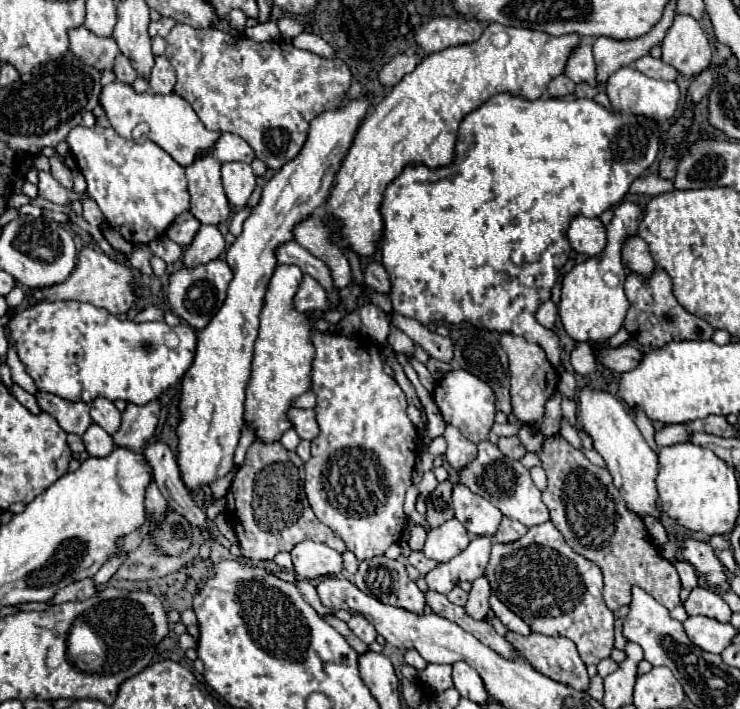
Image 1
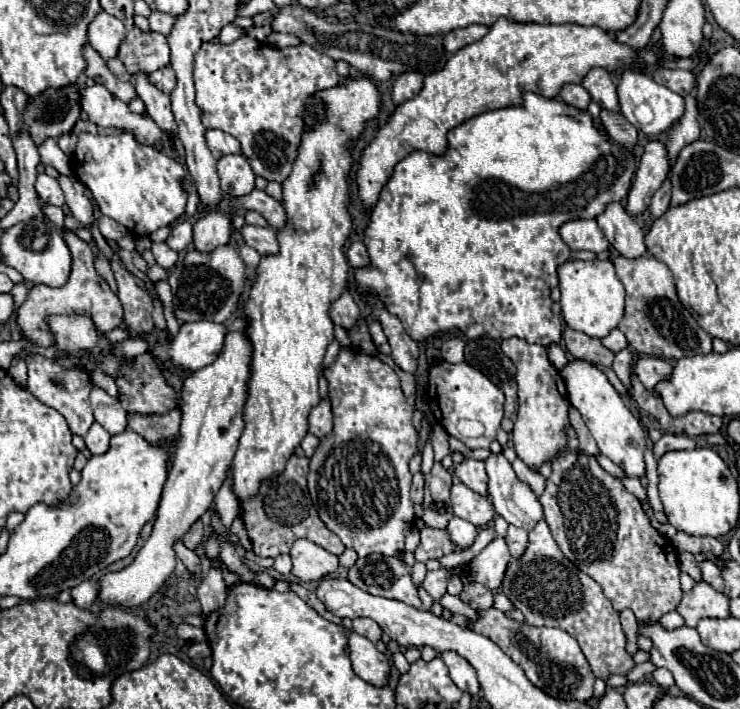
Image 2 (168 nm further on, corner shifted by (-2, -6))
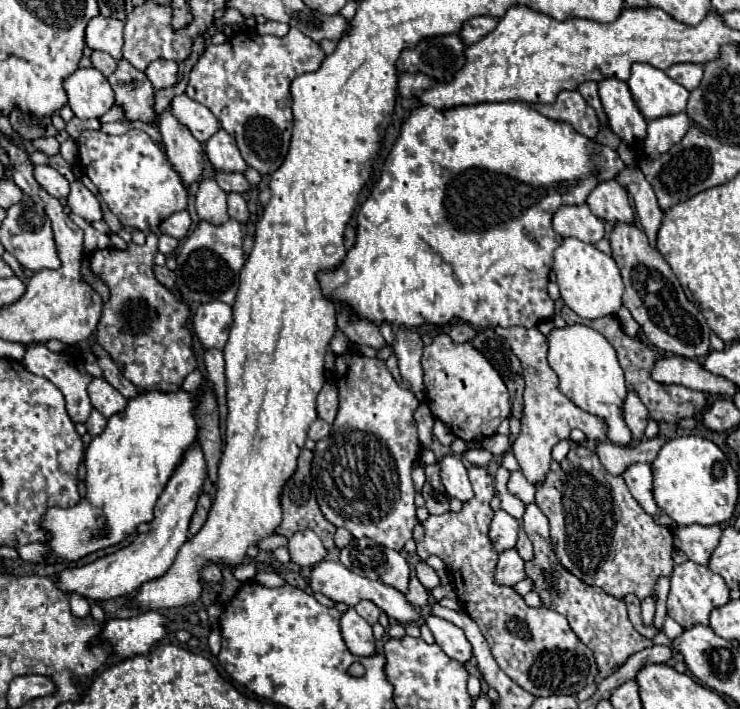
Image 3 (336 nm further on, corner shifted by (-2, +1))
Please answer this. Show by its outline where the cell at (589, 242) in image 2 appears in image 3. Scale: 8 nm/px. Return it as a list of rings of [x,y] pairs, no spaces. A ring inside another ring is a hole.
[[[586,203],[562,205],[552,217],[552,227],[560,237],[576,237],[586,243],[596,243],[606,233],[604,221],[600,221]]]

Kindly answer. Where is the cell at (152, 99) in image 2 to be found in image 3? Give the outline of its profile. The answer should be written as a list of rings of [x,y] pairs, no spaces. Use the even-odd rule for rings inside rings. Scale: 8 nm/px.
[[[166,109],[160,115],[160,135],[166,149],[166,157],[172,169],[180,175],[184,187],[198,181],[204,165],[204,147],[194,139],[194,135],[178,123],[178,119]]]

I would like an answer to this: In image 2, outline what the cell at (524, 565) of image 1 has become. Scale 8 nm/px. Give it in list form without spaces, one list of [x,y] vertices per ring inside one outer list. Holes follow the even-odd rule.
[[[540,520],[530,532],[526,552],[508,564],[500,590],[514,608],[524,614],[526,624],[538,628],[560,628],[576,638],[596,678],[608,680],[610,674],[626,674],[634,668],[632,656],[624,650],[626,636],[620,628],[618,612],[614,612],[610,600],[602,594],[600,584],[578,570],[562,554],[544,520]]]

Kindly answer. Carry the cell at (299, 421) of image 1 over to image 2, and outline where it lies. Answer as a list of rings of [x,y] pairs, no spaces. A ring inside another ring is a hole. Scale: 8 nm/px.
[[[320,400],[320,404],[308,416],[310,434],[316,438],[326,438],[332,432],[332,410],[328,400]]]

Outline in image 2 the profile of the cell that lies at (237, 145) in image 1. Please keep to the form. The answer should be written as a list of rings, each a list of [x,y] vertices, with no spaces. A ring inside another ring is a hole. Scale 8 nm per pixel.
[[[206,130],[206,142],[208,142],[210,152],[216,158],[222,158],[228,154],[242,154],[238,140],[234,140],[234,136],[230,136],[222,130]]]

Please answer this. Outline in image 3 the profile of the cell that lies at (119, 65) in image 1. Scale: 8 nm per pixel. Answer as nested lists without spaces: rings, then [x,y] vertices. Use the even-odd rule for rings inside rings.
[[[94,51],[90,55],[90,61],[92,61],[92,67],[98,69],[104,77],[110,77],[114,73],[114,69],[116,69],[116,61],[104,51]]]

